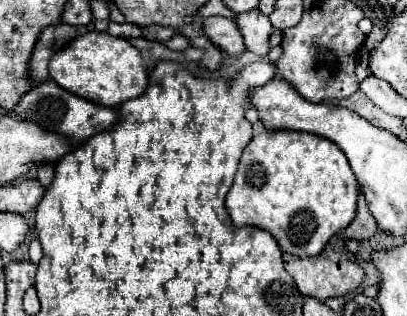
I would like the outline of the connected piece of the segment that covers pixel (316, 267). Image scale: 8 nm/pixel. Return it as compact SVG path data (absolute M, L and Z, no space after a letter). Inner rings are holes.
M339 236L331 238L325 250L321 250L315 258L295 258L293 254L283 252L283 262L285 262L285 270L293 276L299 292L303 296L315 296L317 300L345 296L347 292L353 292L363 280L363 268L357 264L355 256L345 248Z

